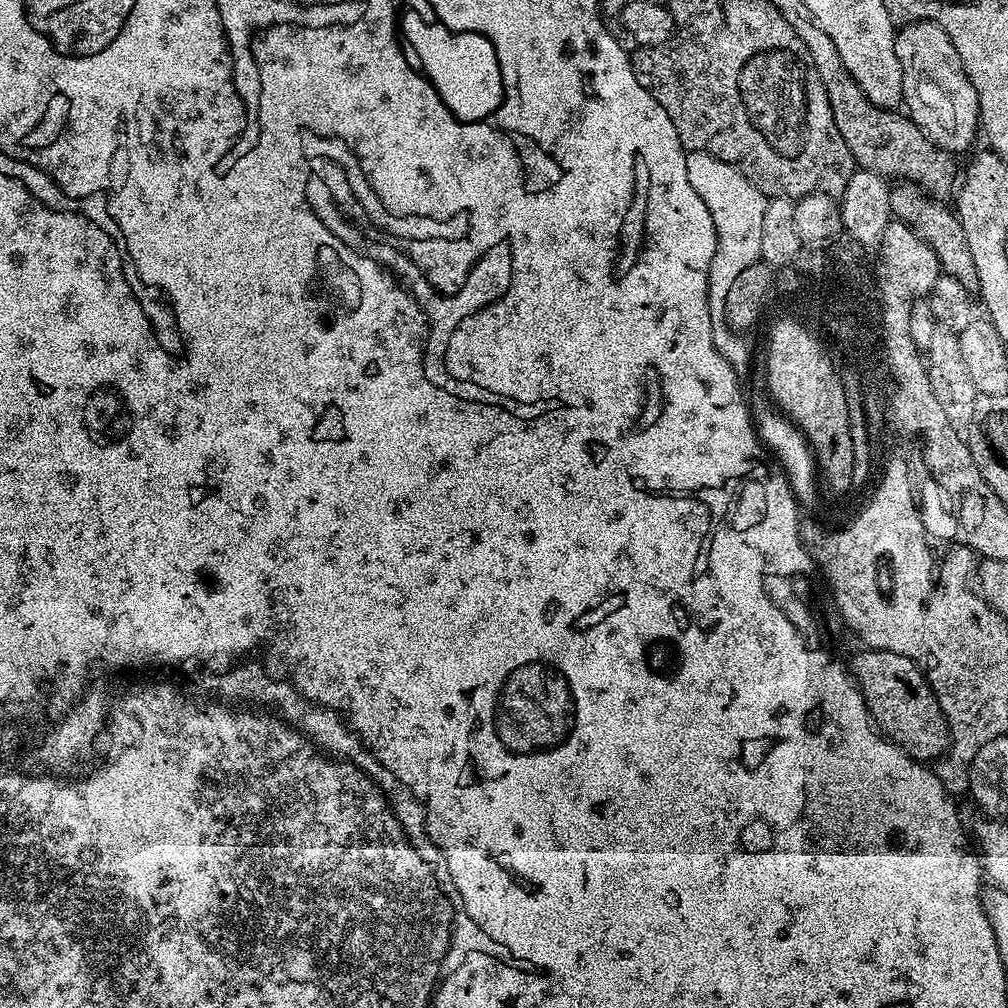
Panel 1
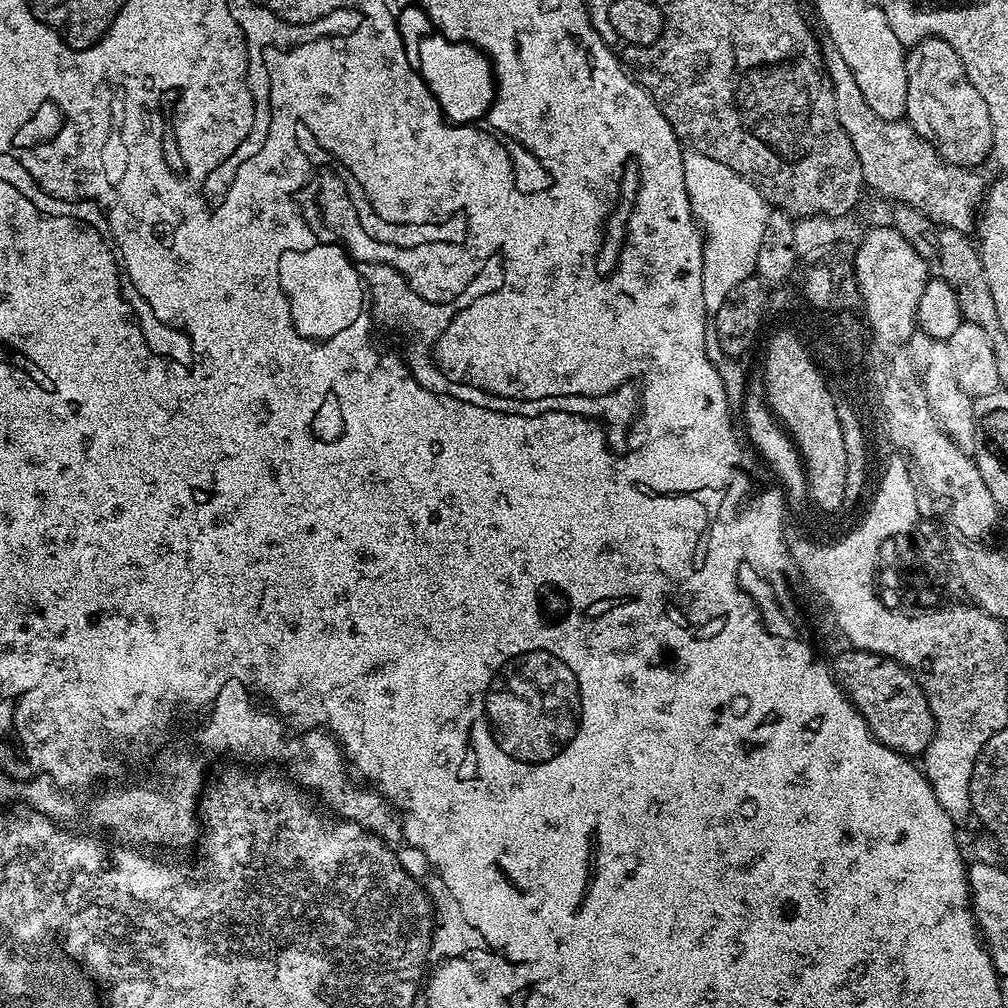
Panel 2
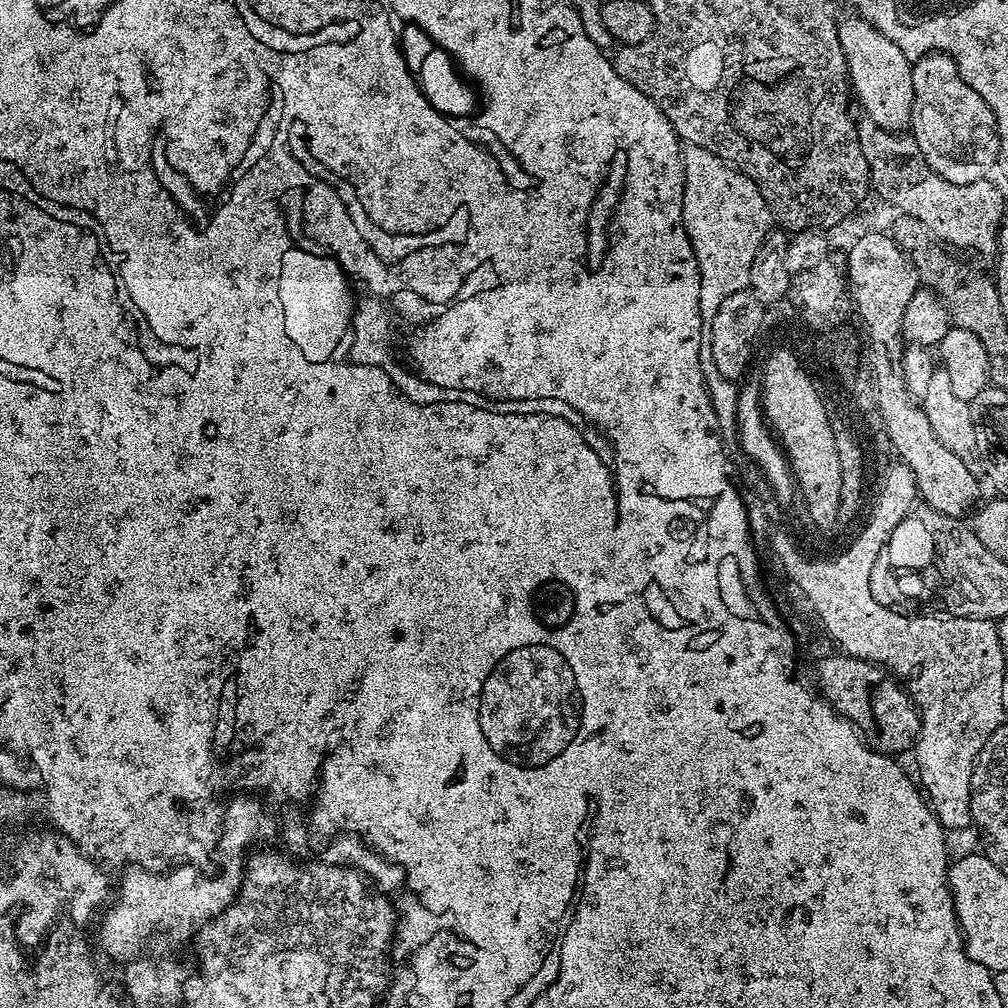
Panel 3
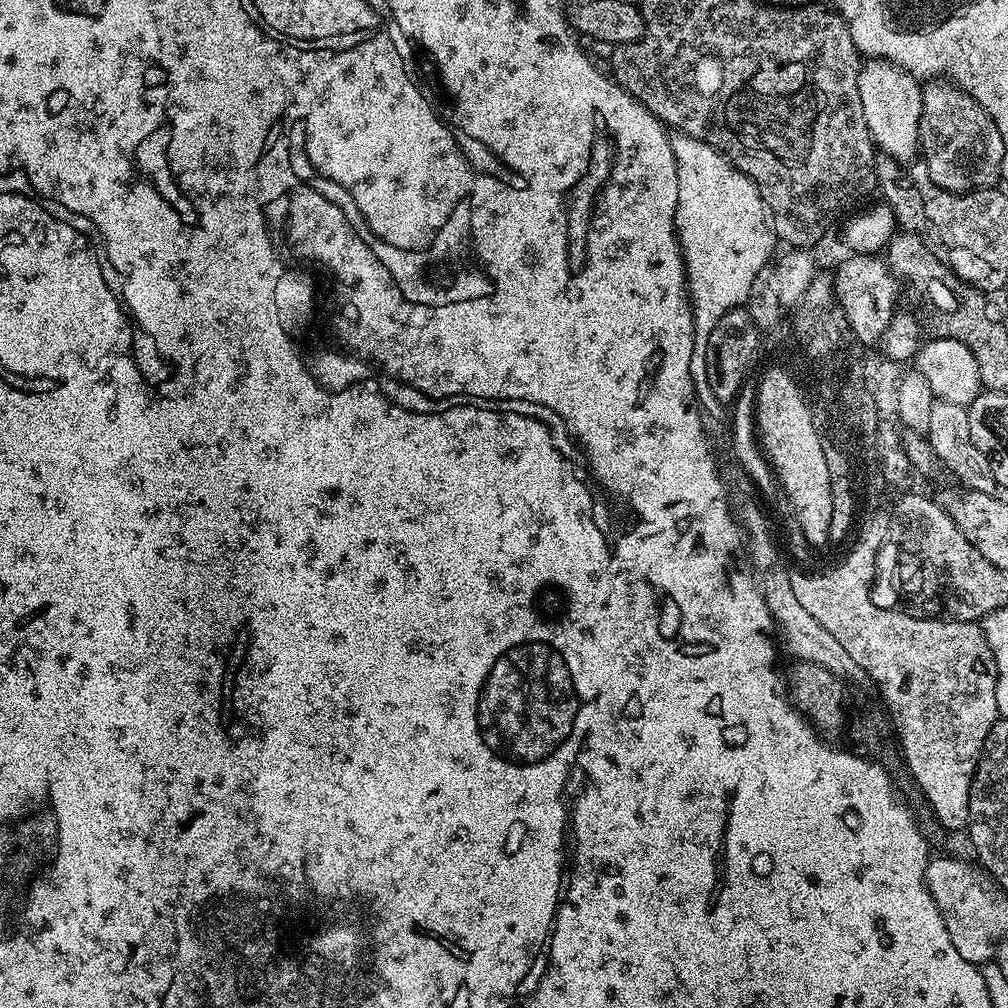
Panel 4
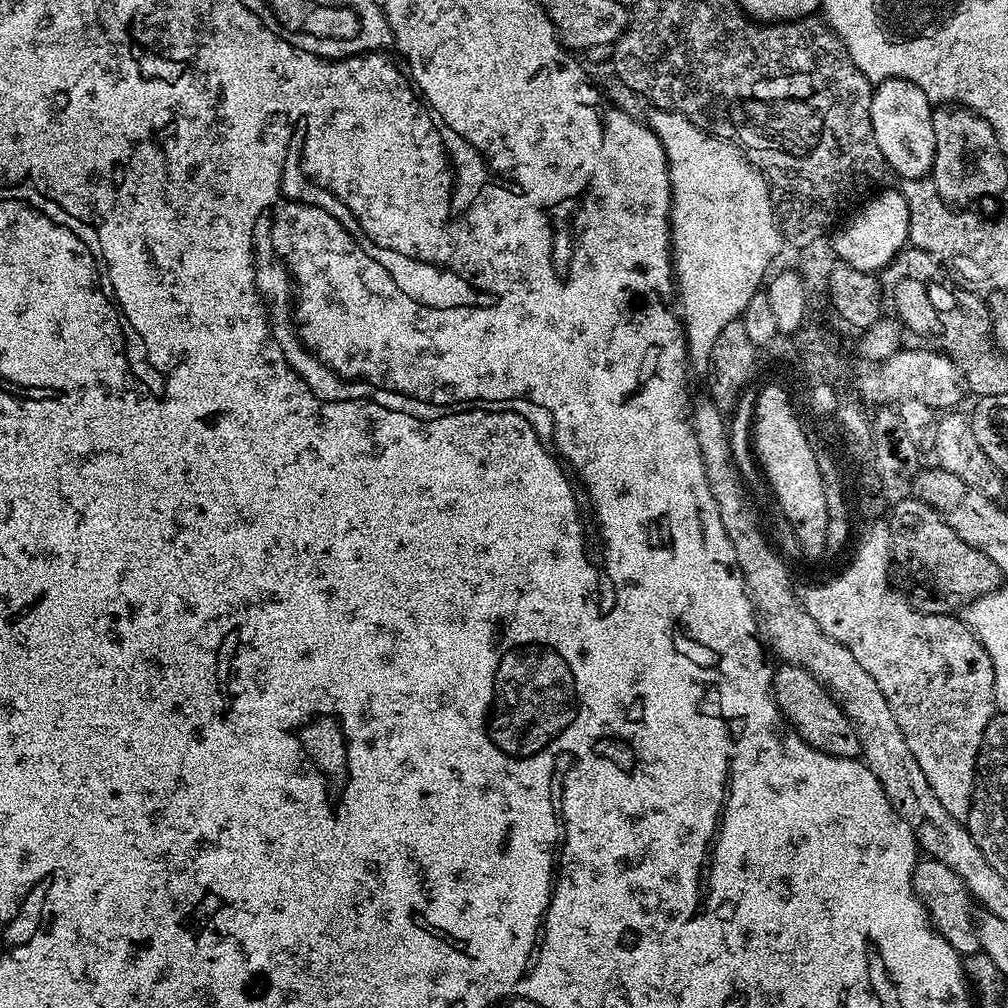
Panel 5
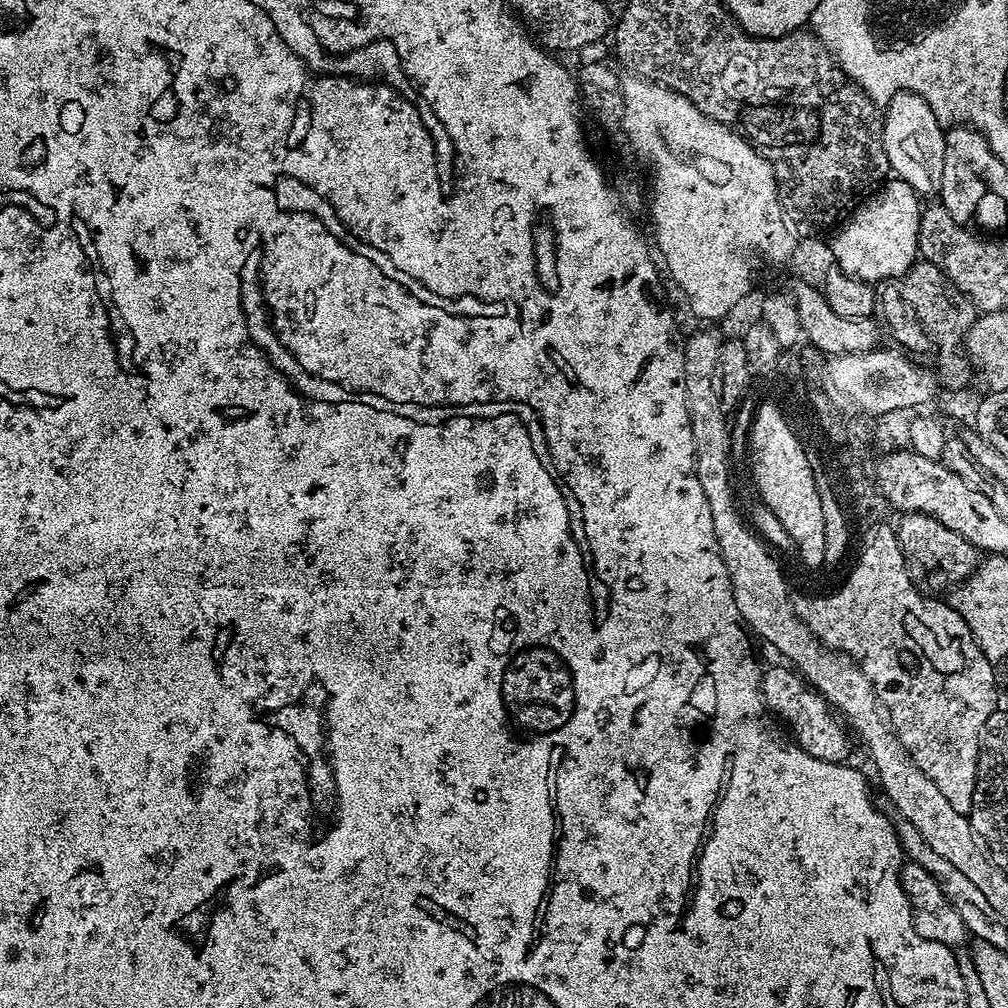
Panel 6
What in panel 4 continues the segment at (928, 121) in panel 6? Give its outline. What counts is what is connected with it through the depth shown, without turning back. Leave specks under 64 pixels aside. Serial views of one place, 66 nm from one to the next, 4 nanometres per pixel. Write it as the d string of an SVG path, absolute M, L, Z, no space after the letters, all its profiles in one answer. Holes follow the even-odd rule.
M868 58L860 65L858 74L858 94L862 98L862 114L866 114L866 126L872 136L872 142L885 157L909 162L917 159L920 152L920 119L922 118L922 84L917 77L911 76L897 64L890 64L887 60Z

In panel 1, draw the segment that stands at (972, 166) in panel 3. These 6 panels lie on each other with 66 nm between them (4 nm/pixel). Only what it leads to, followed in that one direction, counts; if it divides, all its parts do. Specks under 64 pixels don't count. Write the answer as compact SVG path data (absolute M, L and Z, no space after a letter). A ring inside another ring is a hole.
M913 20L897 31L894 54L898 54L898 62L902 66L902 104L908 119L914 121L924 131L925 136L944 152L959 154L966 151L975 142L976 132L978 136L981 131L980 103L962 66L962 58L958 58L958 50L954 50L950 42L950 34L946 34L946 30L942 30L942 26L932 20Z

